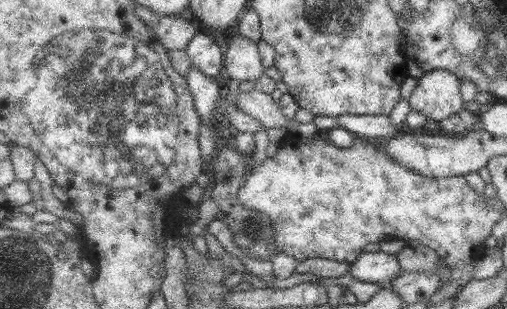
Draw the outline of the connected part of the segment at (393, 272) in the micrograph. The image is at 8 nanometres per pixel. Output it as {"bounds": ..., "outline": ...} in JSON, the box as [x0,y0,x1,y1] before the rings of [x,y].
{"bounds":[348,251,403,286],"outline":[[[382,251],[365,252],[356,262],[351,263],[348,274],[351,280],[389,286],[397,274],[403,274],[403,268],[395,255]]]}

